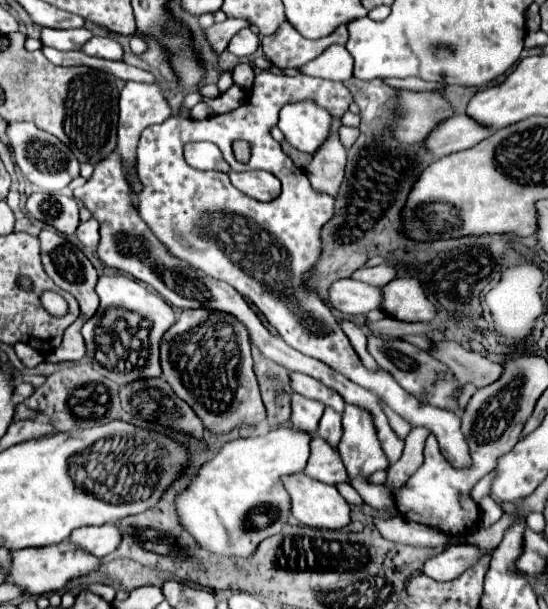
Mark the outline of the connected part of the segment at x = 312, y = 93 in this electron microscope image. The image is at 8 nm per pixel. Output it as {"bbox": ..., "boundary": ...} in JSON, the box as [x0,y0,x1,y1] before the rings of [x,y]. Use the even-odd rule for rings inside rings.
{"bbox":[136,71,470,467],"boundary":[[[272,71],[257,74],[253,85],[248,101],[230,113],[212,115],[208,119],[182,119],[172,115],[168,121],[152,125],[142,133],[136,149],[136,169],[142,183],[142,191],[138,193],[138,209],[142,219],[174,257],[220,281],[230,283],[244,297],[248,297],[268,317],[270,325],[276,327],[278,335],[290,347],[308,357],[324,361],[356,385],[376,393],[376,397],[380,397],[412,427],[430,429],[438,437],[444,457],[454,467],[466,467],[470,457],[466,439],[460,431],[460,417],[452,411],[422,405],[384,369],[366,369],[356,351],[352,351],[348,337],[336,323],[328,305],[324,305],[304,287],[304,273],[320,255],[320,229],[332,217],[334,199],[328,197],[328,193],[316,193],[316,189],[312,189],[306,173],[298,169],[280,149],[278,141],[272,139],[270,127],[278,123],[278,111],[286,103],[302,99],[328,101],[328,113],[342,117],[352,103],[350,91],[342,83],[314,79],[304,73],[288,77]],[[236,139],[248,139],[252,145],[248,165],[234,159],[232,143]],[[190,141],[216,143],[232,171],[264,169],[274,173],[281,183],[280,195],[270,203],[260,203],[240,193],[230,183],[226,173],[192,169],[182,155],[184,145]]]}

